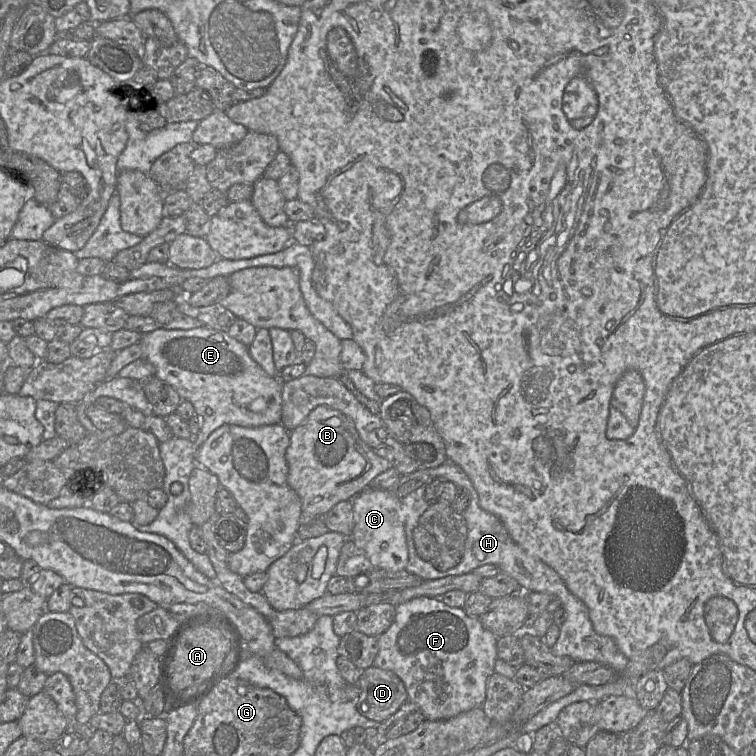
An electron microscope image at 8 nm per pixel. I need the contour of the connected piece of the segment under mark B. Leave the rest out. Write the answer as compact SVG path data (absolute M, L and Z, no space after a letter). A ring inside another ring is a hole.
M327 405L317 406L302 424L290 431L286 460L288 485L302 503L301 525L324 518L341 501L352 501L373 479L392 467L362 441L349 417Z

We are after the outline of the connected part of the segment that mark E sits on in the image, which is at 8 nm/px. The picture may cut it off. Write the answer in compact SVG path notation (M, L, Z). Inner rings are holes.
M205 326L189 330L158 328L144 334L140 344L143 349L142 358L153 365L154 375L171 385L182 400L191 402L196 414L200 416L200 432L193 436L194 444L198 448L214 430L224 424L259 427L281 422L283 382L279 378L269 376L251 357L247 346L227 332Z

